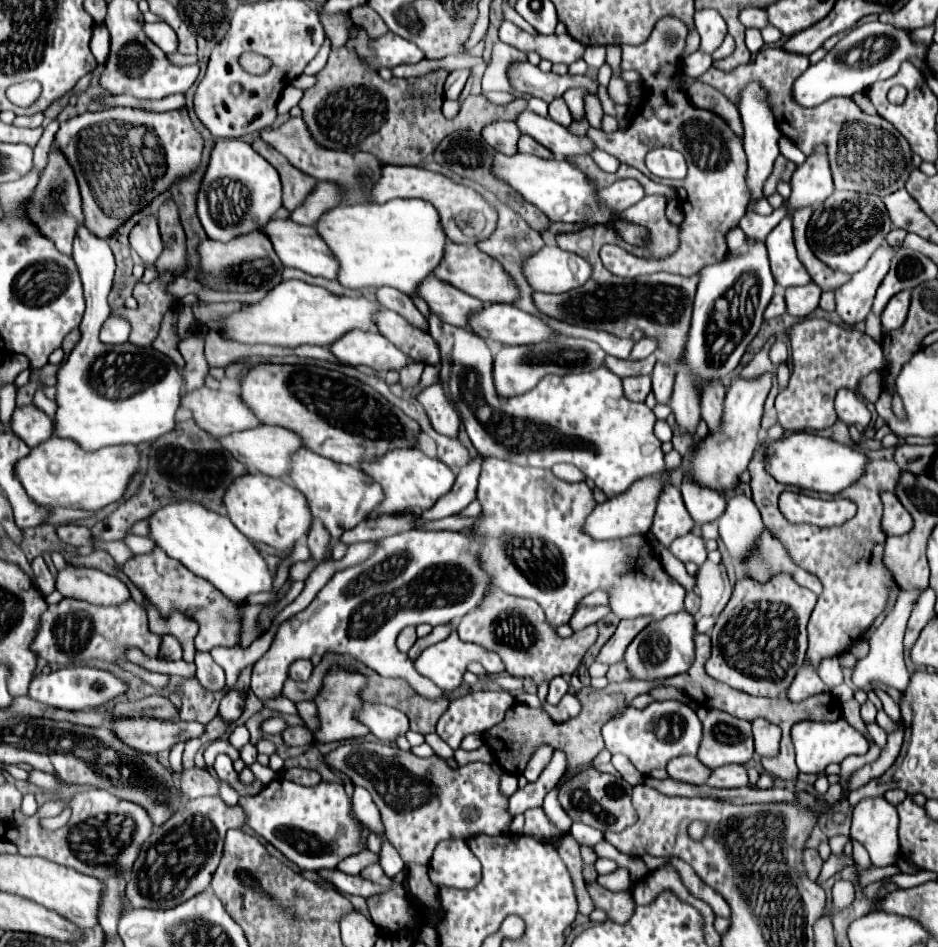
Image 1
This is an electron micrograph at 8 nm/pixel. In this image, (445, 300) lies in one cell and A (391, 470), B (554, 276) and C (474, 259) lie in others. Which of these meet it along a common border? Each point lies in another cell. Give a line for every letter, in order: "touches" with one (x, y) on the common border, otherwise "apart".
A: apart
B: apart
C: touches (459, 288)

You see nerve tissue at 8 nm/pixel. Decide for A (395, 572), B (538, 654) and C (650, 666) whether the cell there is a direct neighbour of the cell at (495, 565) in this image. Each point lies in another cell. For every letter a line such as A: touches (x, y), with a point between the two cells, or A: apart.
A: touches (480, 556)
B: touches (527, 598)
C: touches (667, 615)

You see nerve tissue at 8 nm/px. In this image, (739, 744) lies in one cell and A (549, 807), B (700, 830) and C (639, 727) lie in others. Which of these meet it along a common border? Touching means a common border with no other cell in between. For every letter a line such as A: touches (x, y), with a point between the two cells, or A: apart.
A: apart
B: apart
C: touches (702, 731)

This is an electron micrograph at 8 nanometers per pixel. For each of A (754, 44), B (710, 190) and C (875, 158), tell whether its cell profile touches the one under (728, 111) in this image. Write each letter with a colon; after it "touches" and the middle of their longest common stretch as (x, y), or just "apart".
A: apart
B: touches (713, 112)
C: touches (718, 91)

